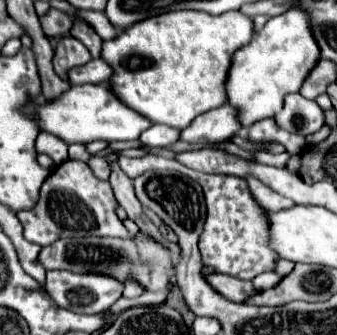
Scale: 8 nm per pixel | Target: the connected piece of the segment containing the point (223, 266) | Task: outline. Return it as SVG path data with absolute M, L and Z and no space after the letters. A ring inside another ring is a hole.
M143 155L137 159L119 157L119 167L133 179L145 171L157 171L157 169L171 169L179 171L191 179L195 179L205 193L207 218L205 229L199 237L199 251L201 261L205 267L211 267L217 273L227 273L237 279L251 281L259 273L273 271L277 261L281 259L271 247L269 247L269 215L265 209L259 207L259 203L253 199L247 181L233 175L207 175L187 169L185 165L179 165L175 159L167 159L161 155Z

